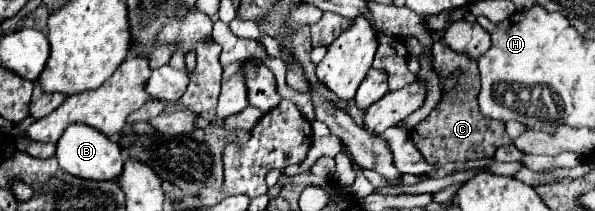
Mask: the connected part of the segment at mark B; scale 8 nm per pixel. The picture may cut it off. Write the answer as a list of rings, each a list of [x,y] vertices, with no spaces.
[[[70,125],[64,131],[64,135],[56,143],[56,157],[66,173],[90,181],[116,181],[124,167],[124,157],[118,143],[110,141],[106,135],[86,125]]]

